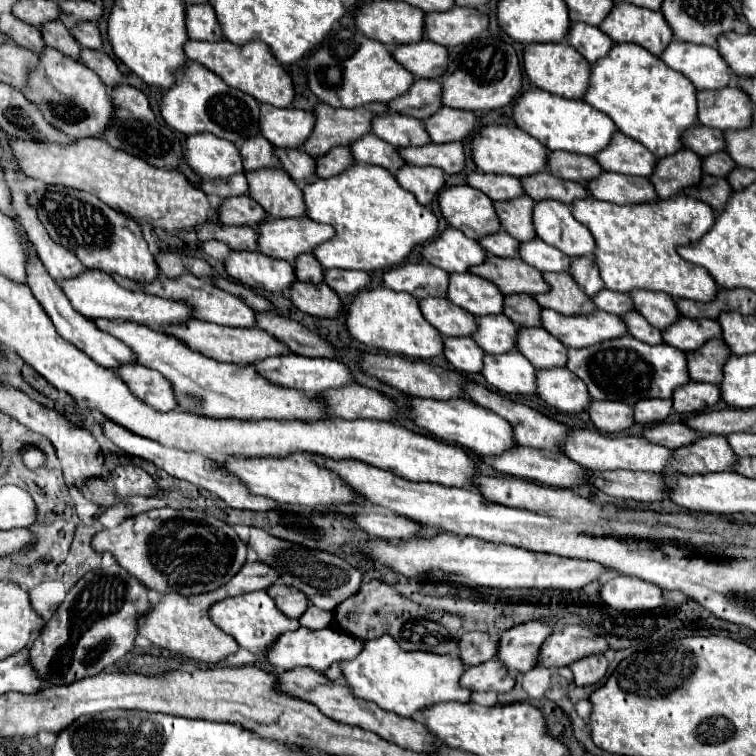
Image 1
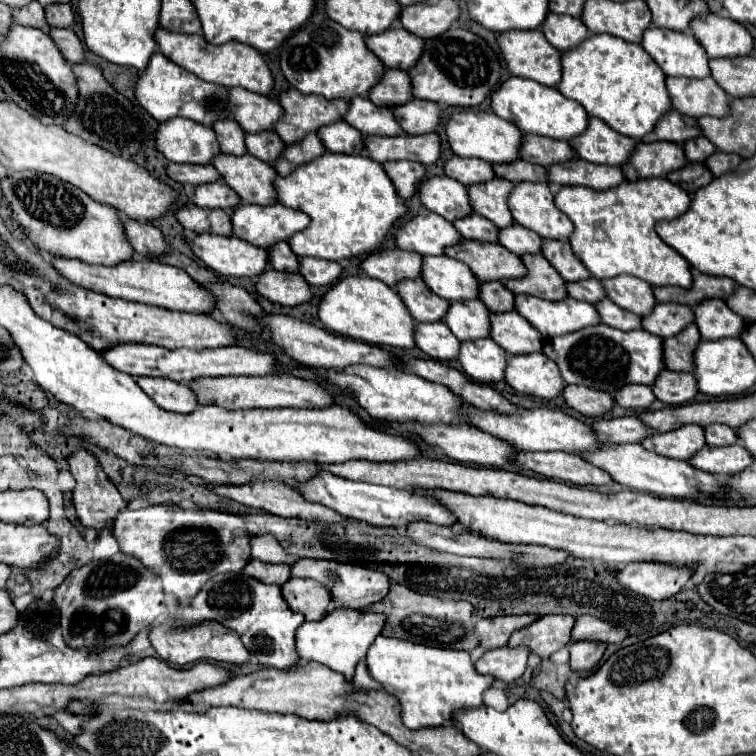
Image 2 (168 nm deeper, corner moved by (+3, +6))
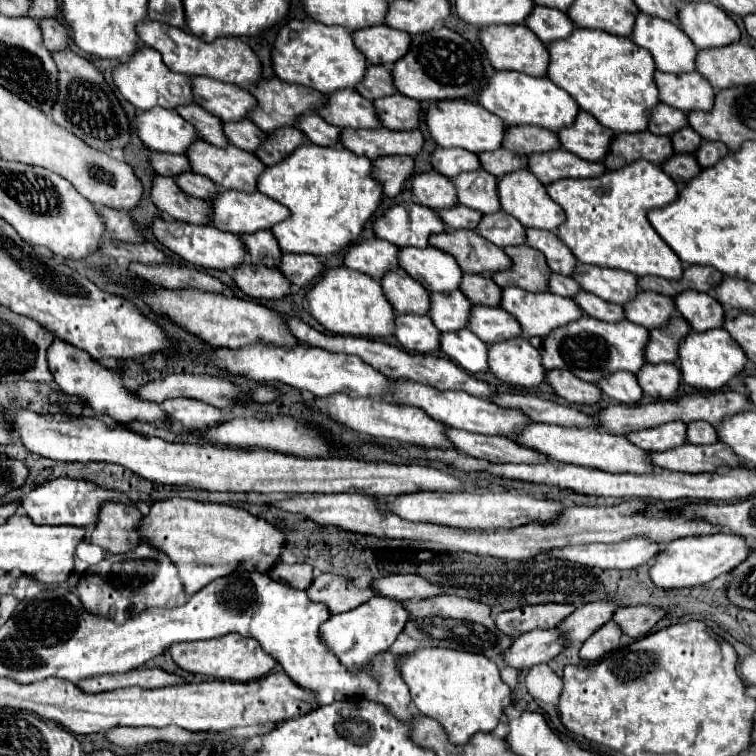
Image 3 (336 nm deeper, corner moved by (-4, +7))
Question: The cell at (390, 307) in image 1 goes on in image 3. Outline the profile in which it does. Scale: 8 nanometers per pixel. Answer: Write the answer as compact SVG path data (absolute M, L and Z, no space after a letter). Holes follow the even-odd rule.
M337 267L325 269L325 275L307 291L305 301L309 305L309 313L331 333L335 335L355 335L355 337L389 337L393 335L393 307L383 295L379 283L365 273Z

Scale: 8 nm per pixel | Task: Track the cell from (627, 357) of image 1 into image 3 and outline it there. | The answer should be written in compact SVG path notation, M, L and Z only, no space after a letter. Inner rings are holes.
M583 315L581 319L567 323L565 327L557 327L551 335L541 337L541 363L545 369L567 369L575 377L597 383L599 379L615 373L615 371L631 371L637 373L645 365L645 347L649 341L649 331L641 325L629 323L623 319L621 323L605 323Z

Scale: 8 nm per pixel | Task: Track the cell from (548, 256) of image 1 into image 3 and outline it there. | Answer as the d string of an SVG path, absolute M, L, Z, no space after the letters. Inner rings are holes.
M503 211L483 215L477 231L481 237L485 237L487 241L491 241L497 247L525 243L525 227L521 223L517 223L517 219L513 219L513 215L505 215Z

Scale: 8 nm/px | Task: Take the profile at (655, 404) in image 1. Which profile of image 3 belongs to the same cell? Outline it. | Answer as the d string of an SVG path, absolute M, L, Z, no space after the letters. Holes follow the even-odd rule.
M619 371L619 375L609 375L609 379L601 379L601 383L597 383L597 387L611 399L625 403L625 405L635 405L643 397L643 391L641 391L637 379L633 375L629 375L627 371Z

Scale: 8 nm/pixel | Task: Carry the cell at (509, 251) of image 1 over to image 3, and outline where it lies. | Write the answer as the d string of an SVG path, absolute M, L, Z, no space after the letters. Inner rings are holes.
M457 203L451 209L439 209L437 213L449 229L477 229L477 223L481 219L479 211L473 211L461 203Z

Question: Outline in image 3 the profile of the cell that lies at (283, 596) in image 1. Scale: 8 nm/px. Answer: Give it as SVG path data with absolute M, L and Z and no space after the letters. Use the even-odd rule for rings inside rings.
M323 573L307 589L307 595L311 601L327 603L329 611L333 611L335 615L359 607L361 603L377 595L377 591L373 591L373 587L355 587L353 581L347 577Z

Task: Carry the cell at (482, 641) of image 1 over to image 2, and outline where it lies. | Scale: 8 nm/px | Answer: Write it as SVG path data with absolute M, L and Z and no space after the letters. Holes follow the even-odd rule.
M524 614L524 616L496 616L496 618L486 618L486 620L478 620L474 632L478 632L480 636L480 646L484 650L492 650L492 648L500 648L506 646L510 634L514 630L520 630L524 626L528 626L530 622L534 622L538 616L532 614Z

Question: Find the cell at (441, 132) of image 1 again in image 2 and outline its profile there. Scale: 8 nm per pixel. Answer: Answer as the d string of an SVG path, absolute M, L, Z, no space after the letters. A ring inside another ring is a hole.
M410 100L404 106L392 108L400 126L406 134L428 134L436 132L442 120L442 108L428 100Z

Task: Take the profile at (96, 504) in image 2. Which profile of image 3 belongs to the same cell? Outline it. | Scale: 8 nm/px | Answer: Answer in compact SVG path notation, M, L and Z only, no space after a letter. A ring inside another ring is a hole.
M105 503L99 513L99 523L91 529L91 543L107 549L113 555L131 551L139 541L137 527L143 515L129 503Z

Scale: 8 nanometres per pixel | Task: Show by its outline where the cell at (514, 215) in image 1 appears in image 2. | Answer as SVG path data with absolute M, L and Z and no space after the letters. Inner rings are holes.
M502 178L490 180L486 184L478 184L478 186L468 186L468 194L474 210L486 216L488 220L492 220L500 228L506 228L514 222L512 212L508 208L508 196L512 190L514 190L514 184Z

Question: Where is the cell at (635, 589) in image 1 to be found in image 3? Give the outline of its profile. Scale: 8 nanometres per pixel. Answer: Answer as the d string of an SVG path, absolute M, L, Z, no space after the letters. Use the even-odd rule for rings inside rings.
M715 533L715 535L701 535L701 537L685 537L667 543L667 547L655 557L649 575L657 587L663 589L683 589L683 587L697 587L713 581L715 577L733 571L739 563L749 557L753 549L751 541L741 535L729 533Z

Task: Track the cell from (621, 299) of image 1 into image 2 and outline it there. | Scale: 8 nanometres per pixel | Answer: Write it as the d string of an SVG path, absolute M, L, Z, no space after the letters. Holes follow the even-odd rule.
M588 278L588 280L580 280L580 282L568 282L568 296L576 298L576 300L584 300L590 304L596 304L598 300L606 298L606 290L602 290L600 280L596 278Z

